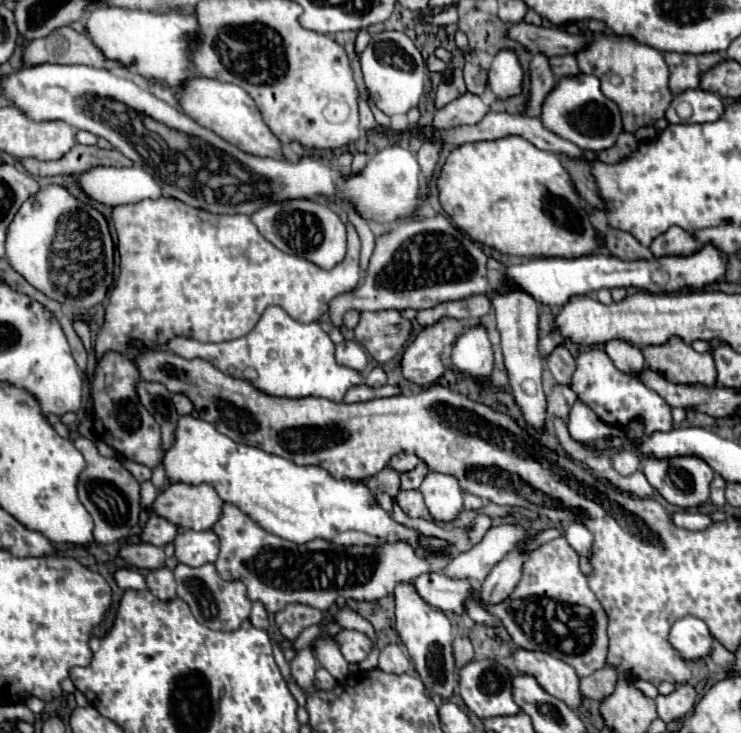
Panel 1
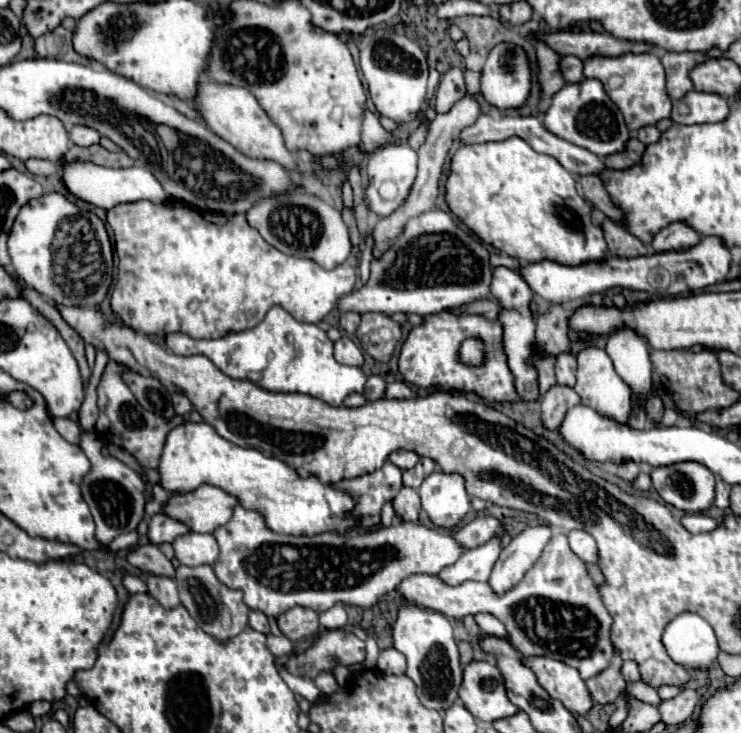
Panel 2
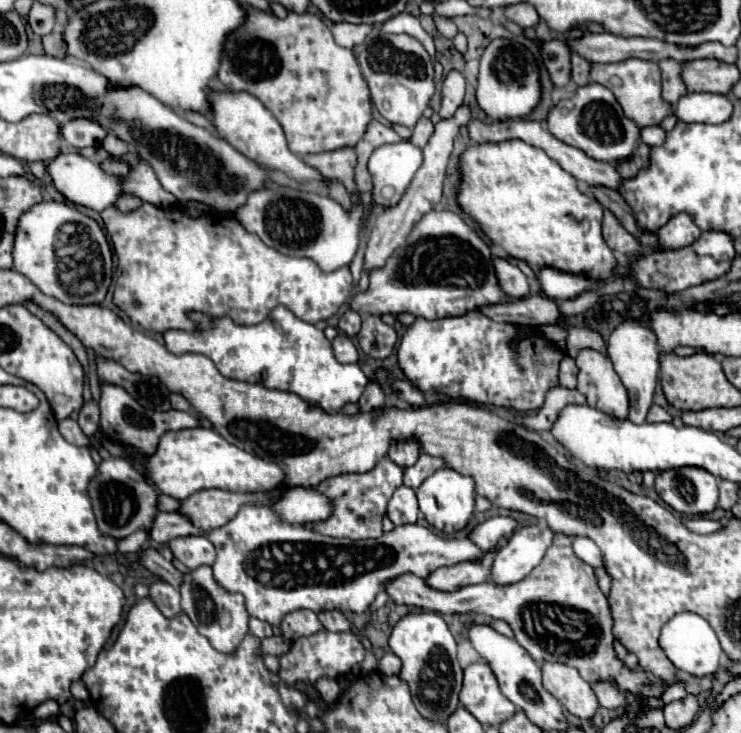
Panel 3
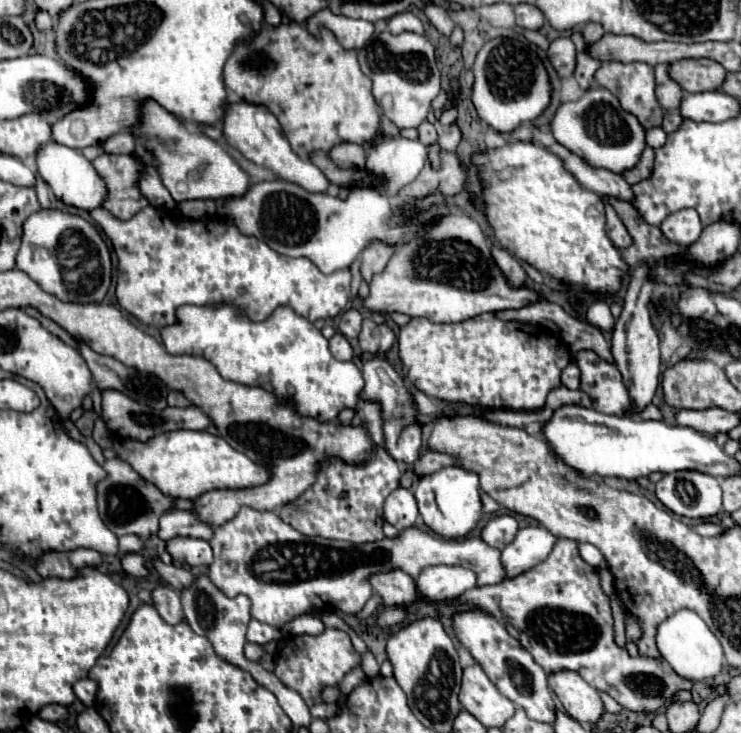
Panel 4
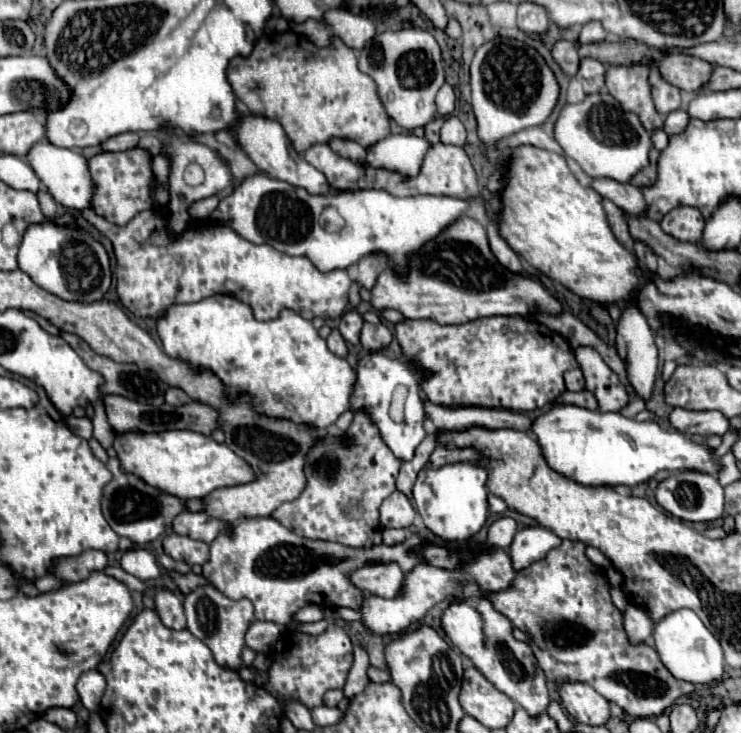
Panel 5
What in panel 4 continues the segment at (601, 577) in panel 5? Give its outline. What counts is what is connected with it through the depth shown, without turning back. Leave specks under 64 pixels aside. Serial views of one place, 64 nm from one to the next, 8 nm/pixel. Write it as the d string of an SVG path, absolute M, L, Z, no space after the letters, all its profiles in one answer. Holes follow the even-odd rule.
M558 538L548 558L540 562L536 568L532 568L530 572L524 572L522 576L516 576L516 578L506 578L504 582L498 582L492 586L476 586L472 590L466 590L462 596L458 596L458 602L472 604L484 614L490 614L500 622L512 624L520 632L520 644L532 654L532 658L546 672L576 670L590 686L594 686L596 690L608 692L616 702L620 702L620 706L628 710L656 712L658 708L670 702L676 690L692 688L692 682L678 676L668 664L662 664L660 660L644 658L644 656L632 658L628 656L626 650L614 644L614 622L612 622L610 600L600 588L598 572L578 556L578 548L574 540Z

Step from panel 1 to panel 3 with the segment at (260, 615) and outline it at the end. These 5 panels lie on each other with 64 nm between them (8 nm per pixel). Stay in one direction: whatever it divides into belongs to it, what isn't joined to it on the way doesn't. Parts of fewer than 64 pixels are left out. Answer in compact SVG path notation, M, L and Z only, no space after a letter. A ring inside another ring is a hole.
M250 618L250 634L258 636L258 638L268 638L272 636L272 626L264 620L258 620L258 618Z

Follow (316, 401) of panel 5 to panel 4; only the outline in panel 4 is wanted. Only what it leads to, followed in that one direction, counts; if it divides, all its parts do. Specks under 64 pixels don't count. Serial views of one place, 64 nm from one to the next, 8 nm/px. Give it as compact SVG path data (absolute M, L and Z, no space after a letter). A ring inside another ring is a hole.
M182 306L178 308L178 324L162 328L160 334L170 354L206 356L226 380L262 384L262 388L278 392L278 396L294 396L298 408L302 408L302 416L334 420L340 410L358 404L364 388L358 366L336 360L322 332L288 306L276 308L264 322L252 322L230 306Z

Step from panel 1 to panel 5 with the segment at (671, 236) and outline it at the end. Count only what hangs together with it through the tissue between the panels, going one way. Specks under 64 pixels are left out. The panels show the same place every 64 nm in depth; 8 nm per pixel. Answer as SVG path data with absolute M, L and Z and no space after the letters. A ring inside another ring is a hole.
M680 206L668 212L662 222L662 230L670 236L674 236L680 242L698 242L702 238L704 220L702 214L692 206Z

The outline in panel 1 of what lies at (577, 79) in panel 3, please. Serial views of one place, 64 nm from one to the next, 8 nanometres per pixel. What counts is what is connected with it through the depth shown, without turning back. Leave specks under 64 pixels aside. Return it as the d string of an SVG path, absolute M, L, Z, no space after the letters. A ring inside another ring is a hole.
M566 54L566 56L552 56L552 58L548 58L548 62L550 62L550 68L552 68L552 72L554 72L556 78L574 76L574 74L580 72L580 70L578 70L578 64L576 64L576 60L574 60L572 54Z

